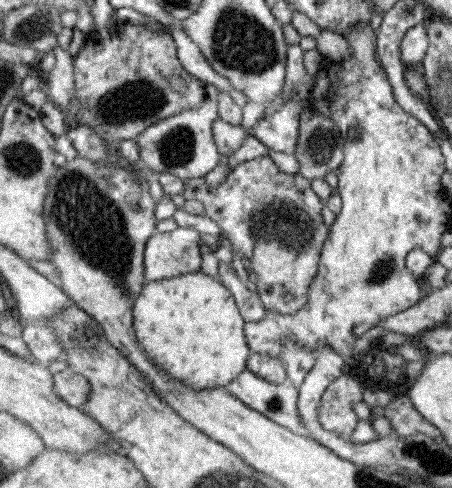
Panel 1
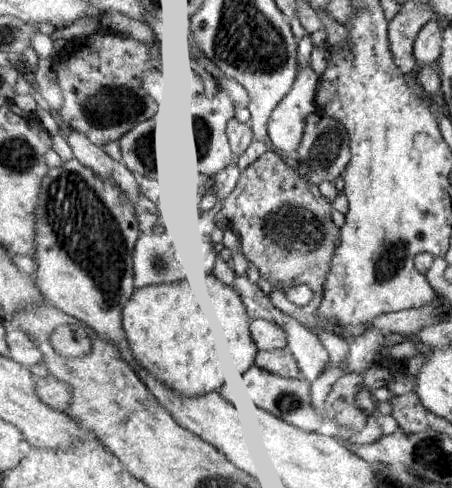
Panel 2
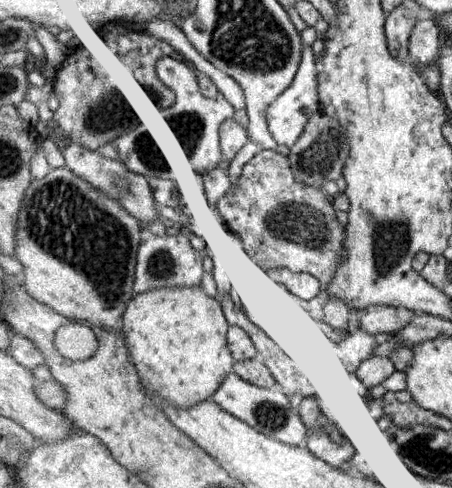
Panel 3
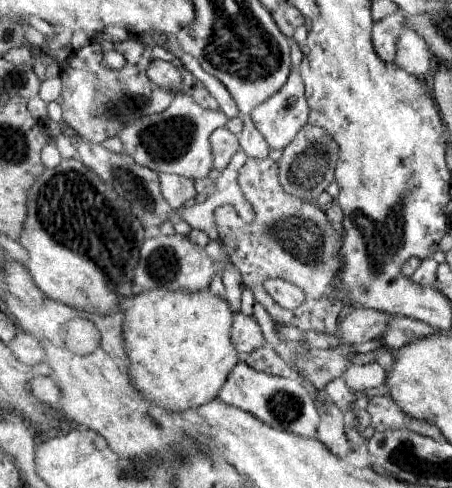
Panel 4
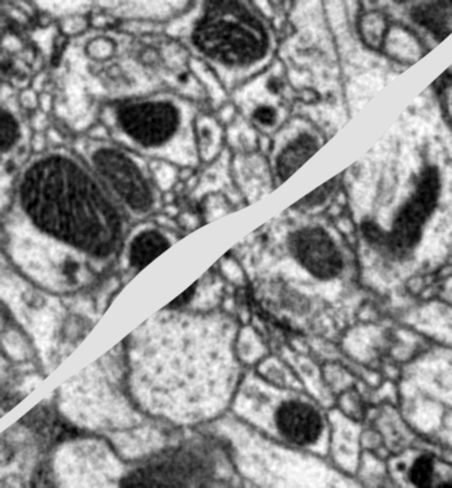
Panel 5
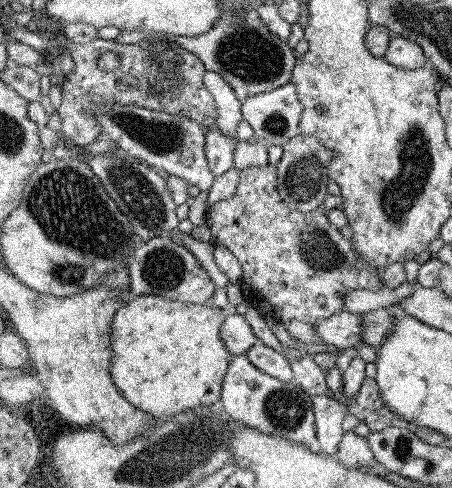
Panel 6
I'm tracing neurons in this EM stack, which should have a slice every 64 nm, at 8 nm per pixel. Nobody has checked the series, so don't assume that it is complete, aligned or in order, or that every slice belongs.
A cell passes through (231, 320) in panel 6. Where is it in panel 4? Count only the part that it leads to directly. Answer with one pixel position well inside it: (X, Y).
(248, 335)

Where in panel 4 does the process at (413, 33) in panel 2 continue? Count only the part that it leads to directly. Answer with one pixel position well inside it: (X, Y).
(387, 33)

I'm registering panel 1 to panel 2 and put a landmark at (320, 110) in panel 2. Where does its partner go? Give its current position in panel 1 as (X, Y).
(312, 112)

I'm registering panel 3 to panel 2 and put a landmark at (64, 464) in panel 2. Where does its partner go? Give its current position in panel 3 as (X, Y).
(69, 465)

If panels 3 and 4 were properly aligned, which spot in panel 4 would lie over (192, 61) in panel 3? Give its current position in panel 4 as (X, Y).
(186, 66)

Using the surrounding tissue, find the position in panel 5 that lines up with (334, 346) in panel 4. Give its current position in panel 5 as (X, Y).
(346, 360)

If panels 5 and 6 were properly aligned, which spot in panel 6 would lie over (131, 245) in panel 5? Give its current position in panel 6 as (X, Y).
(143, 259)

